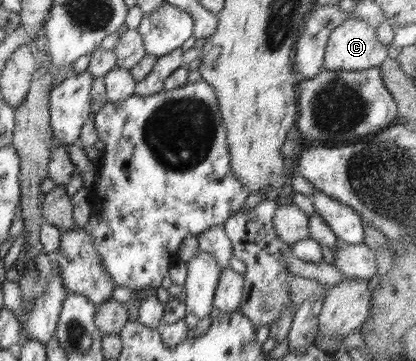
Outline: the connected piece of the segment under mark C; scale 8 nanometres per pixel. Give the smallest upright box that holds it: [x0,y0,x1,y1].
[323,17,389,71]

